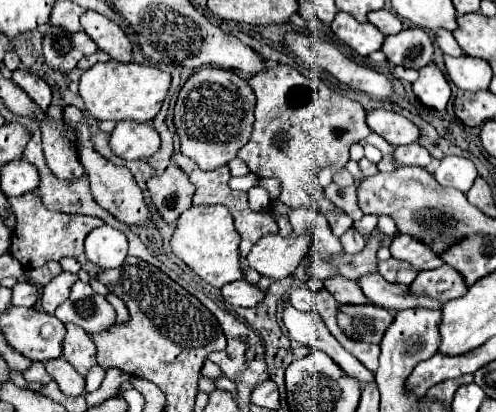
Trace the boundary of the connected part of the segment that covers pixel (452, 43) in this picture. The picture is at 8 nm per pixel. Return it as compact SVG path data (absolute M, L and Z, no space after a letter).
M439 29L439 31L435 33L435 39L437 39L437 45L441 47L441 51L443 51L445 55L451 55L451 57L463 55L463 51L459 49L459 45L457 45L457 41L455 41L455 37L453 37L451 31Z

